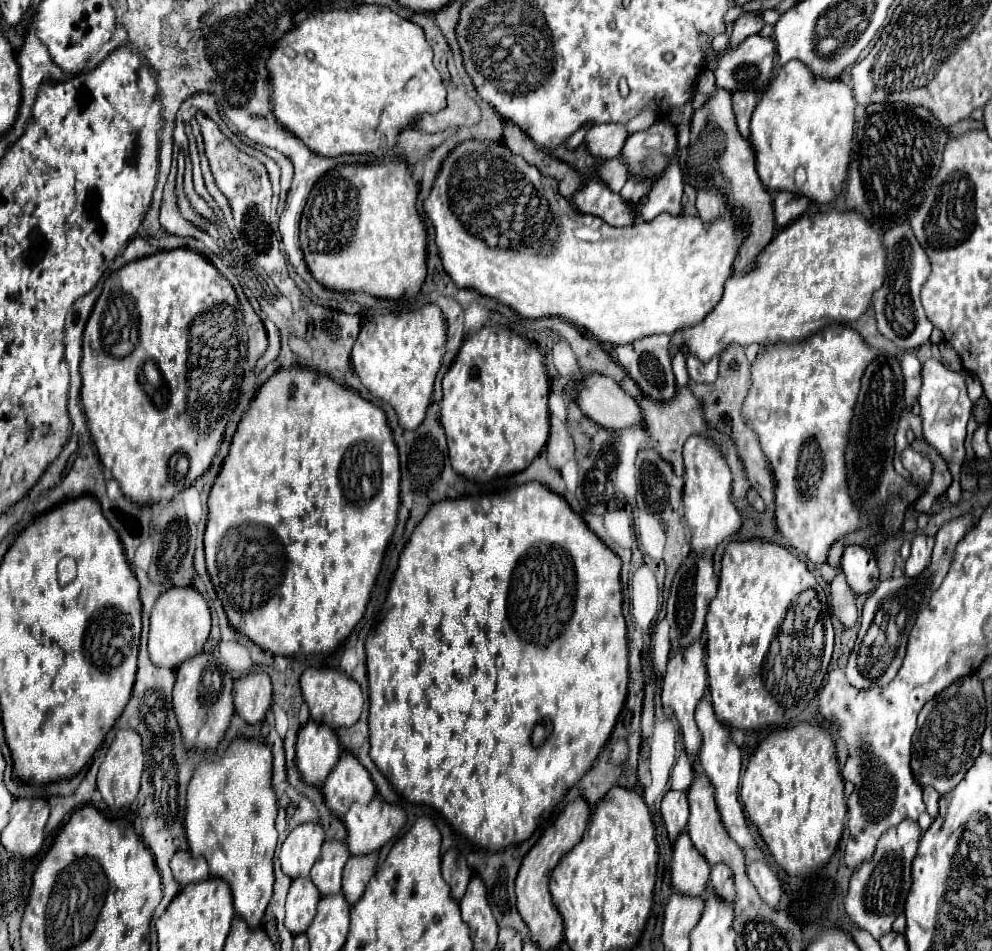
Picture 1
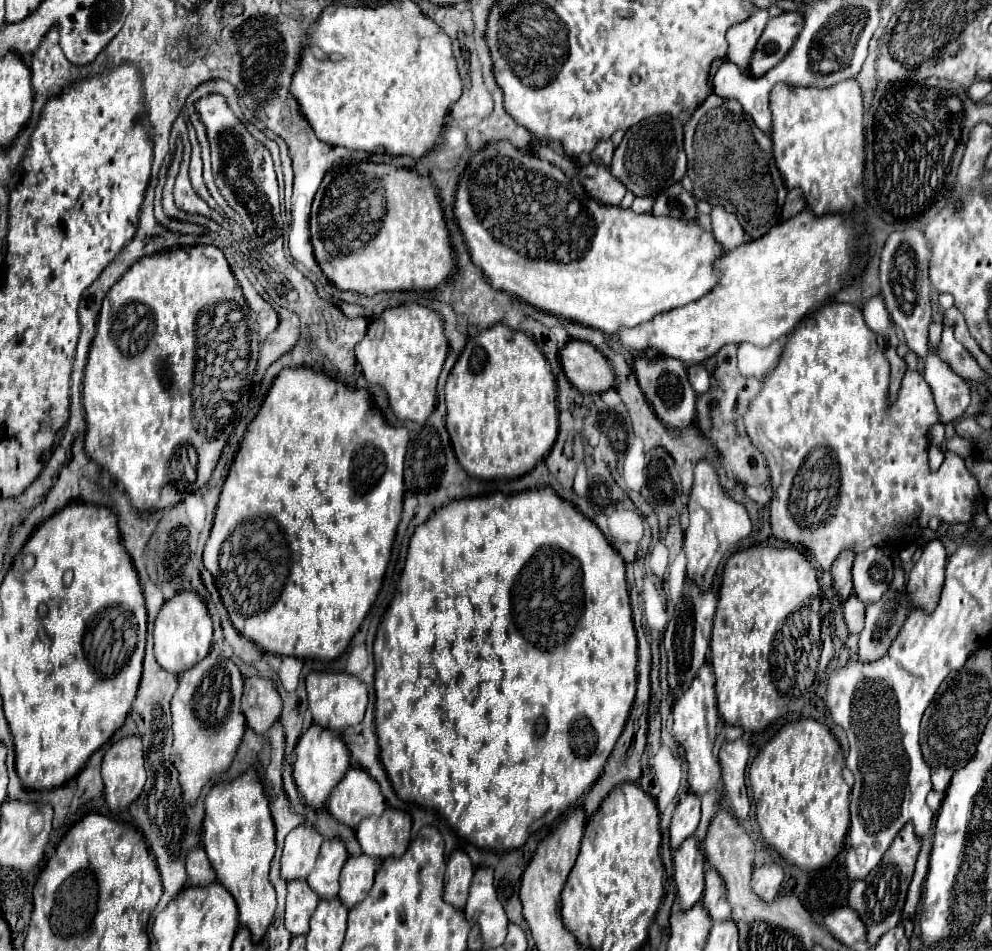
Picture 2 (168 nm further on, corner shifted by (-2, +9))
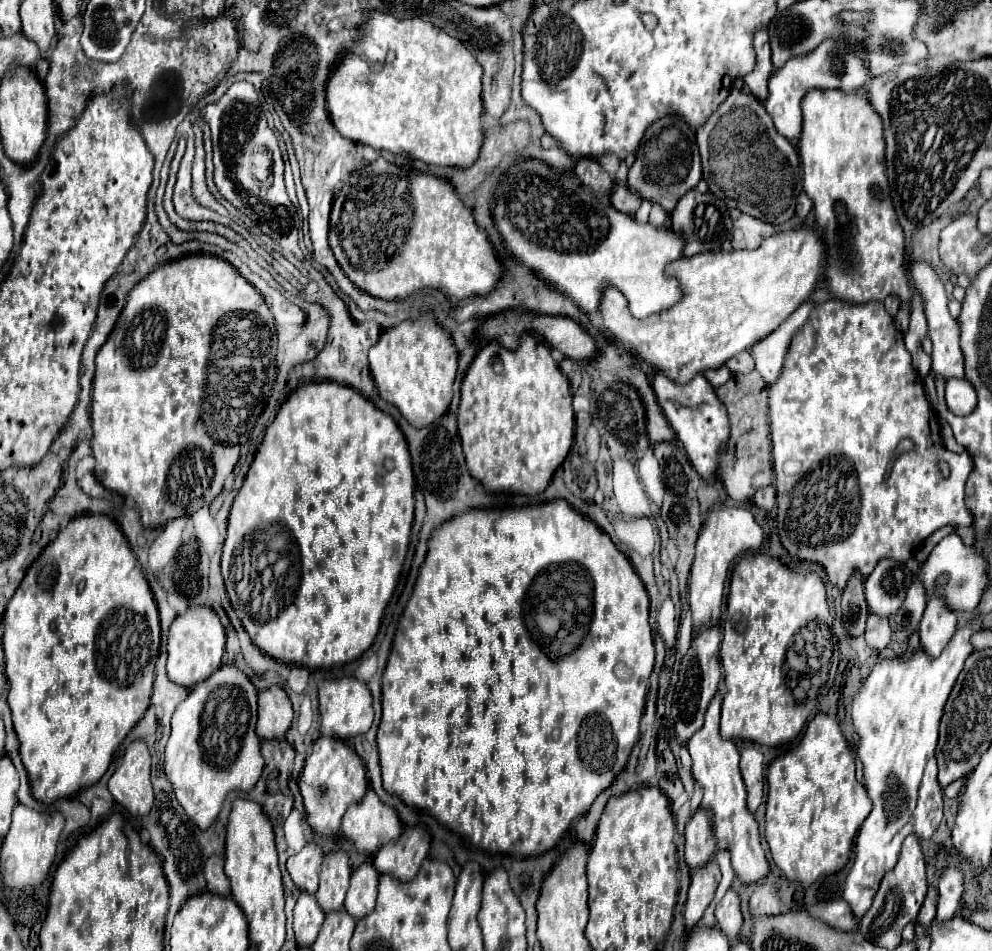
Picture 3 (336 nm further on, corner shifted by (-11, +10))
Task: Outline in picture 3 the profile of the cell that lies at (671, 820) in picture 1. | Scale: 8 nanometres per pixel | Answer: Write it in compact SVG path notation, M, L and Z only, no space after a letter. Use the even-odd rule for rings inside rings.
M698 808L692 814L690 822L686 824L684 858L692 870L704 866L716 854L716 838L712 832L712 820L710 818L712 816L706 810Z

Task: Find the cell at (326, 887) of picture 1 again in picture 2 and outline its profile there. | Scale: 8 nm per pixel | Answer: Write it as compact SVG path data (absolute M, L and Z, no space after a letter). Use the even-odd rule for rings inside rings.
M325 839L321 845L319 859L313 871L307 877L309 887L321 899L333 899L339 893L339 873L343 863L347 861L349 853L341 839Z

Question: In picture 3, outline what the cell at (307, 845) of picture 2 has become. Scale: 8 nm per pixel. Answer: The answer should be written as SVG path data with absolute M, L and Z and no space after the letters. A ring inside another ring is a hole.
M306 844L300 852L288 858L288 872L300 892L314 894L318 890L318 870L322 864L322 850L316 844Z

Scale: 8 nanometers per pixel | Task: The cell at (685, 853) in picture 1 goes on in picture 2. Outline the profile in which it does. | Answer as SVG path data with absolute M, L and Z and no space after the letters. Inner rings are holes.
M695 837L685 839L681 847L673 853L673 865L675 865L675 883L677 883L677 895L681 909L693 907L703 897L705 887L705 853L699 847Z

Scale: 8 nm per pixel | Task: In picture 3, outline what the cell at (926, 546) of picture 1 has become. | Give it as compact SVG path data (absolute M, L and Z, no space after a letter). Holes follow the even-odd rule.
M932 596L926 604L924 618L920 624L920 646L934 658L944 648L946 642L954 636L954 630L958 626L958 618L954 612L950 612L944 606L944 600L938 596Z

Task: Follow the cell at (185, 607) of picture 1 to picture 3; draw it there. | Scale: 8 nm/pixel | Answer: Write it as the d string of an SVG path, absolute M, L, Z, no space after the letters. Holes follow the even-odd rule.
M190 606L186 614L178 616L168 634L168 678L176 684L192 688L198 682L210 678L218 666L222 666L226 646L226 634L218 614L208 606Z

